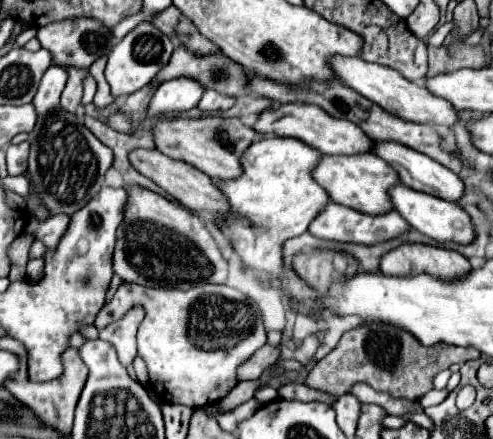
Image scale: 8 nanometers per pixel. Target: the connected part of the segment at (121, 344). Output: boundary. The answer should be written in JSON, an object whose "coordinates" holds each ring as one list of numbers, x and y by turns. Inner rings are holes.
{"coordinates":[[135,306,129,310,121,320,109,324,105,330,99,332,99,338,113,344,119,356,119,362,123,366,131,366,133,360,137,358,137,348,135,348,135,334,137,326,143,320,143,308]]}

